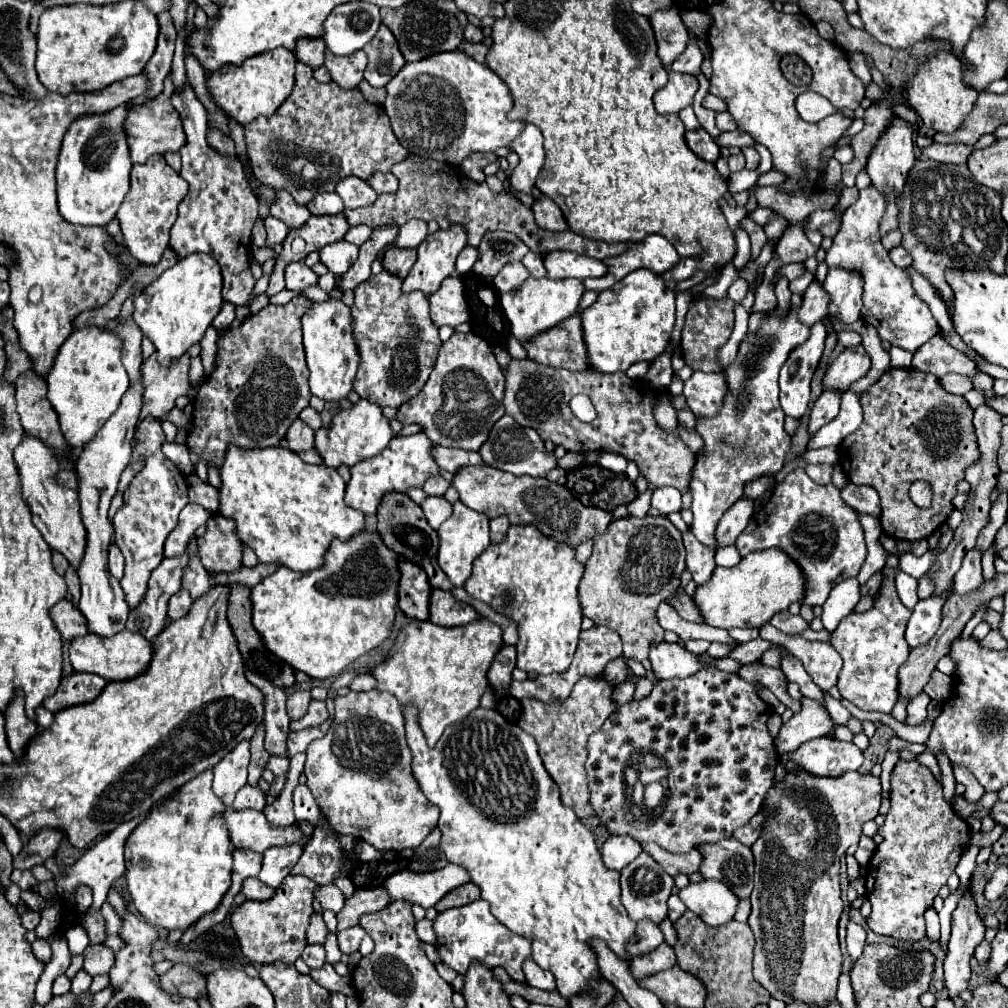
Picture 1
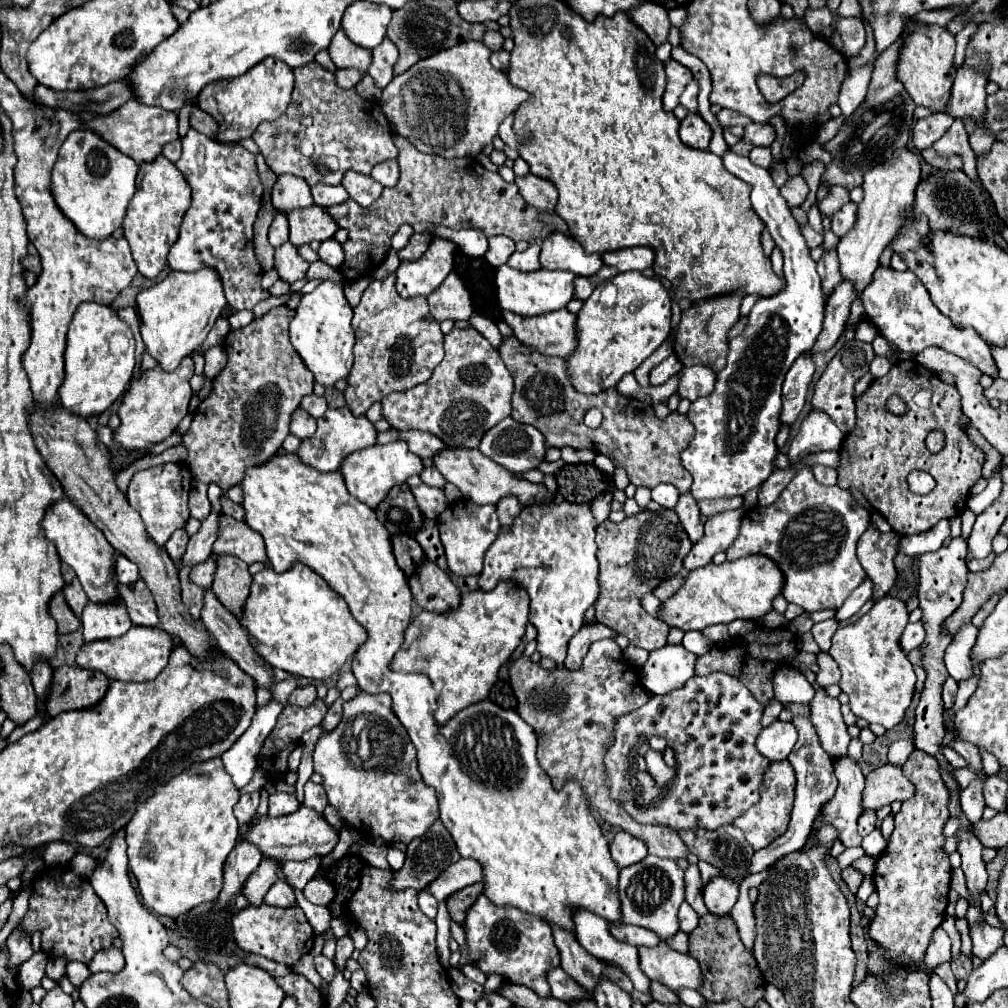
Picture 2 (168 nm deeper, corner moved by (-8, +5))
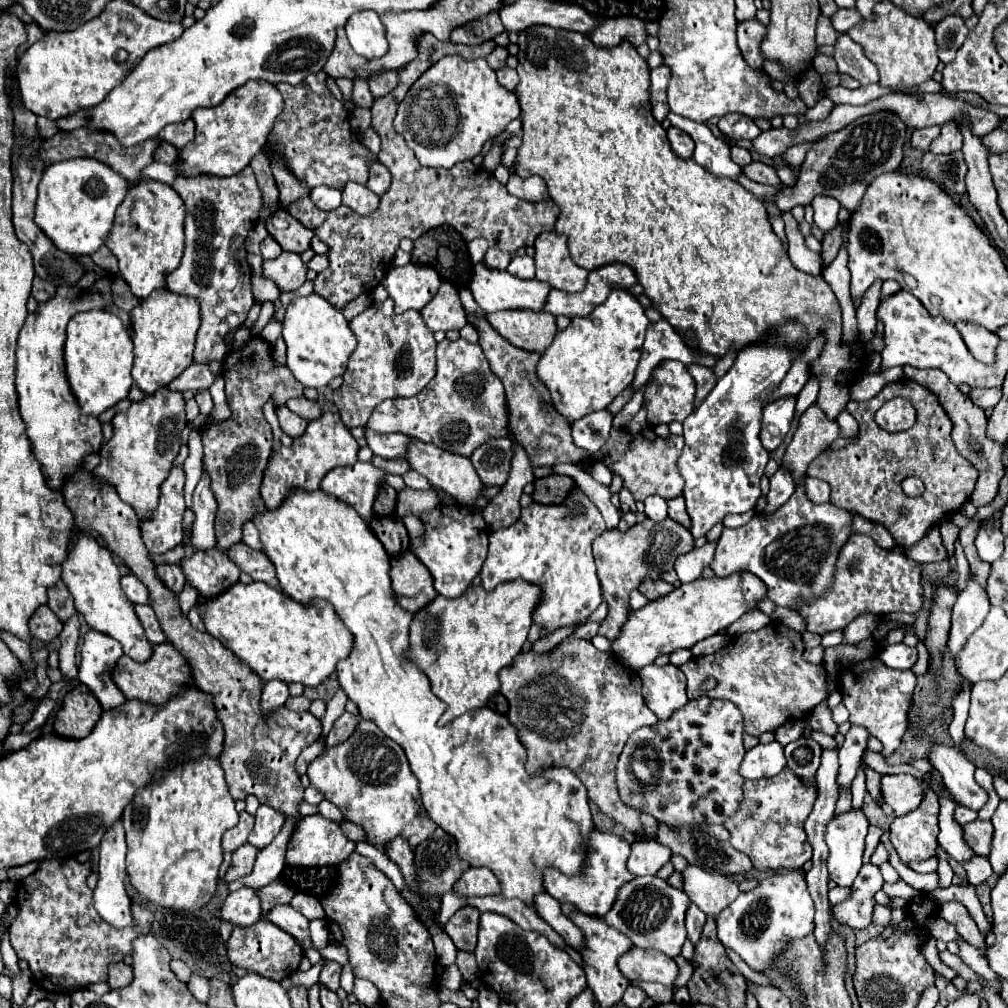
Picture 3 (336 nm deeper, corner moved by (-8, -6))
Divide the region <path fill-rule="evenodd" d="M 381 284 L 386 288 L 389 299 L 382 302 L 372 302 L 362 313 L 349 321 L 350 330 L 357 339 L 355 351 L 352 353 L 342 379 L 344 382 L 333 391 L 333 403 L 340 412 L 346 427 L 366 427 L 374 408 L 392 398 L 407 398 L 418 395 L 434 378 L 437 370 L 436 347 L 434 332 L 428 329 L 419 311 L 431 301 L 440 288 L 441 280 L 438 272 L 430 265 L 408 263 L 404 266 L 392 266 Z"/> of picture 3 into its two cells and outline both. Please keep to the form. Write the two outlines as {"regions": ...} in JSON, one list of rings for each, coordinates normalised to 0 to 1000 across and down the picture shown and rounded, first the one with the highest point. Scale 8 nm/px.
{"regions":[[[[407,260],[401,264],[389,264],[378,282],[391,299],[392,311],[399,312],[421,306],[433,293],[438,278],[427,263]]],[[[387,296],[369,300],[365,307],[346,318],[346,324],[354,342],[338,373],[341,379],[330,388],[330,400],[343,424],[362,425],[376,400],[382,396],[411,394],[426,382],[434,367],[434,339],[416,309],[394,312]]]]}

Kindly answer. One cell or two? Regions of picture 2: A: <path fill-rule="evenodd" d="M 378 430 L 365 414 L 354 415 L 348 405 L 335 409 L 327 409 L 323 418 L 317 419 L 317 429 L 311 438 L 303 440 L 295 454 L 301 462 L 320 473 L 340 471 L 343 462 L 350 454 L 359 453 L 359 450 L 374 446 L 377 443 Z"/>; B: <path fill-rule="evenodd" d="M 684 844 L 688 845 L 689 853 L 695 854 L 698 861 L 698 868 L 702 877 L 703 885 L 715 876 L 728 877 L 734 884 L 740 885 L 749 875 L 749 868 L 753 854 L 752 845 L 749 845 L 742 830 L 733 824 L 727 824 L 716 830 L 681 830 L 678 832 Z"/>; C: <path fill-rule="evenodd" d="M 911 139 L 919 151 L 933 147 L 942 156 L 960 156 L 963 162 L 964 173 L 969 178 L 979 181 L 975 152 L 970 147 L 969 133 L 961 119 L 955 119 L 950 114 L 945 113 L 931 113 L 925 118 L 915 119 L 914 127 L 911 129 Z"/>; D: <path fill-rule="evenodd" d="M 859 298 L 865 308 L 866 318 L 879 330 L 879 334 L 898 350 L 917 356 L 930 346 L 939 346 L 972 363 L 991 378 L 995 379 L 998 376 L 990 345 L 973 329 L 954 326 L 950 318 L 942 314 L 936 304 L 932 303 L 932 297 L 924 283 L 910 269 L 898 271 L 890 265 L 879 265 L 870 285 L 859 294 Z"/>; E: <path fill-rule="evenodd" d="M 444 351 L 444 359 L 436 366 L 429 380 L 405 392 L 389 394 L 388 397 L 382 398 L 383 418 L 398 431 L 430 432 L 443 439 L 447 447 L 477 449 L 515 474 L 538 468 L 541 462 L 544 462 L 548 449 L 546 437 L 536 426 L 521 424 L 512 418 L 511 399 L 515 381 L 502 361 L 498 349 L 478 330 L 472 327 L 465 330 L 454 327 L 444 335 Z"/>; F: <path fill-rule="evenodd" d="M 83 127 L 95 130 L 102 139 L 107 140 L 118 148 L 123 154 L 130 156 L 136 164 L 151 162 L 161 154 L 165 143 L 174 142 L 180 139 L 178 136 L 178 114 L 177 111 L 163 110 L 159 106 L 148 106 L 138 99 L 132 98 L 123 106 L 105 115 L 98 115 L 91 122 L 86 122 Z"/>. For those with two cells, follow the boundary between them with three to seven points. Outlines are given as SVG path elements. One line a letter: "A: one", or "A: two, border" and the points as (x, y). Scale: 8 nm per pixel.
A: one
B: two, border (699, 861), (707, 861), (725, 876)
C: two, border (955, 119), (944, 133), (933, 146)
D: one
E: two, border (510, 415), (498, 421), (481, 438), (477, 449)
F: one

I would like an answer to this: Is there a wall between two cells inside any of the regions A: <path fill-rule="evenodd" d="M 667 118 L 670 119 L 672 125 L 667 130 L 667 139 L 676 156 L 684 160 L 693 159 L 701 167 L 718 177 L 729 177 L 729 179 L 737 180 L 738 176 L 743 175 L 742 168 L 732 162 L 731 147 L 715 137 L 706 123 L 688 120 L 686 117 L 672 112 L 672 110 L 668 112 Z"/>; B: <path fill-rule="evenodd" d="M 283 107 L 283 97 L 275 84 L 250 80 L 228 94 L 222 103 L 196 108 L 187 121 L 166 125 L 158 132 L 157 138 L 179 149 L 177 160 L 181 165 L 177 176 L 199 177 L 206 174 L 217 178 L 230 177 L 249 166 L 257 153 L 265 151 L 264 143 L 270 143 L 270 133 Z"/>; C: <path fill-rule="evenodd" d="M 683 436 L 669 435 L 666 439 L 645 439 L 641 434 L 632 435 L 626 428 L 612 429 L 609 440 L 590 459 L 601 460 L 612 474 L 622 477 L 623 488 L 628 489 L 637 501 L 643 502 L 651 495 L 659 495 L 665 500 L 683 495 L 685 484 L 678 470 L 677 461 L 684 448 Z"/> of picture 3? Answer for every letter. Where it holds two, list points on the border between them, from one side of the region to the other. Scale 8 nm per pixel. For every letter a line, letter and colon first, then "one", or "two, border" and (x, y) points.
A: two, border (672, 126), (681, 128), (691, 138), (694, 144), (691, 154), (692, 158)
B: two, border (191, 117), (194, 124), (194, 134), (179, 150)
C: one

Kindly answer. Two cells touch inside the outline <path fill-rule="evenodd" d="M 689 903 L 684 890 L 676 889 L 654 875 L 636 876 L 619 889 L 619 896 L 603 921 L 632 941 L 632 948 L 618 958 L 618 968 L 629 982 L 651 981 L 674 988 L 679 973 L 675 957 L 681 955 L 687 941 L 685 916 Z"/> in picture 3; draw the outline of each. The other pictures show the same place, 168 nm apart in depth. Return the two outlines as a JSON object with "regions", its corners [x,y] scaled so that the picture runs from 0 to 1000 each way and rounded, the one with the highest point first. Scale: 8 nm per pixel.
{"regions":[[[[649,868],[631,869],[631,872],[614,882],[614,889],[598,914],[622,928],[628,938],[650,941],[670,951],[676,947],[682,934],[680,909],[684,896],[679,883],[663,878],[659,872]]],[[[627,938],[613,950],[613,960],[624,974],[646,973],[669,980],[674,965],[670,951],[650,941]]]]}

